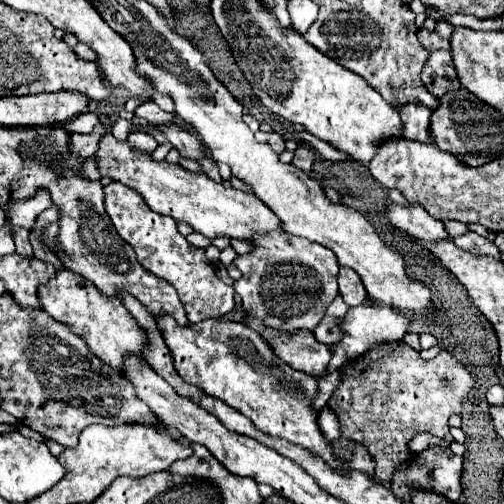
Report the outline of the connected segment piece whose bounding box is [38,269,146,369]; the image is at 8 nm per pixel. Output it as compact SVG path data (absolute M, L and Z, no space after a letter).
M60 269L48 283L38 285L38 299L42 309L56 321L68 325L72 333L84 339L84 343L110 367L120 369L126 351L142 357L146 335L140 325L128 315L126 307L116 297L106 297L88 279L76 275L70 269Z

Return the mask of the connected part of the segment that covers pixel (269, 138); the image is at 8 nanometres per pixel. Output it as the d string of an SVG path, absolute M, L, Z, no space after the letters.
M258 131L258 133L256 133L256 139L258 139L260 143L268 143L276 153L282 153L282 151L284 151L284 139L282 139L278 133Z

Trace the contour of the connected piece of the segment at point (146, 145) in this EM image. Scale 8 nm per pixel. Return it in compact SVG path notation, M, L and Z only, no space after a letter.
M132 133L130 137L128 137L128 141L130 141L130 145L134 147L134 149L140 149L140 151L146 151L146 153L152 153L156 147L158 147L158 143L148 135L148 133Z

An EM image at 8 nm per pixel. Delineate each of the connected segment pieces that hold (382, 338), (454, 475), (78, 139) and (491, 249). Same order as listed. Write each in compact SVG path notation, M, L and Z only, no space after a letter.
M368 297L368 303L362 303L358 307L350 307L344 321L340 323L344 335L338 343L334 343L330 347L332 351L332 359L330 359L330 365L328 365L328 373L340 369L344 363L352 361L352 359L358 359L360 355L364 355L374 343L390 343L390 341L402 341L404 335L410 331L414 319L410 315L402 315L398 309L382 303L382 301L376 301L372 297Z
M430 447L422 453L418 453L418 457L404 465L398 467L394 479L392 479L392 493L398 499L406 499L410 501L410 491L412 489L428 489L428 491L436 491L444 497L448 497L450 501L456 501L462 495L462 485L460 485L460 475L462 475L462 457L454 455L448 447Z
M96 125L94 131L88 135L70 133L68 135L68 147L80 161L90 159L96 153L96 143L100 143L100 135L104 135L104 129L100 125Z
M466 231L464 235L454 237L452 241L454 241L460 249L472 251L472 253L476 253L476 255L492 255L492 257L500 257L498 247L496 247L492 241L488 241L488 239L480 237L480 235L476 235L474 231Z

